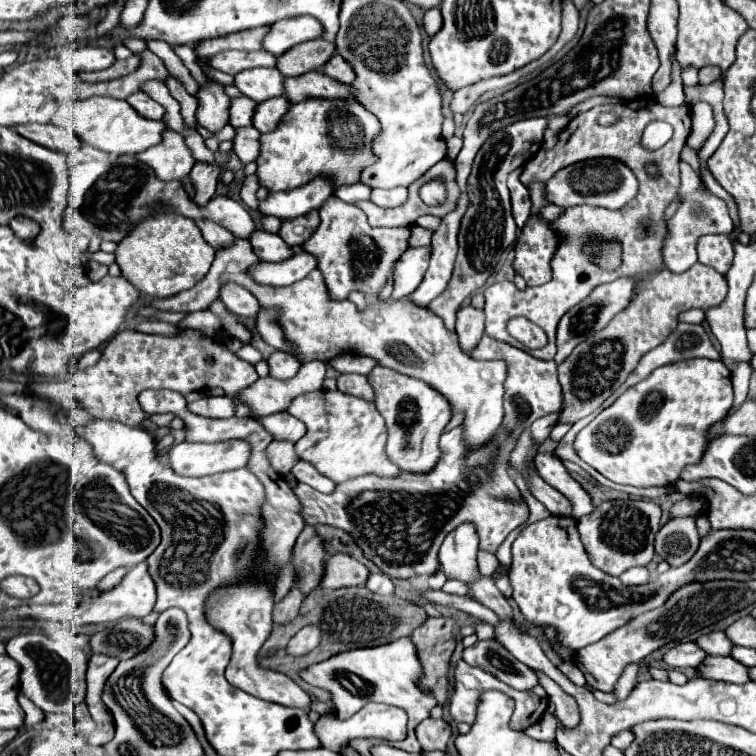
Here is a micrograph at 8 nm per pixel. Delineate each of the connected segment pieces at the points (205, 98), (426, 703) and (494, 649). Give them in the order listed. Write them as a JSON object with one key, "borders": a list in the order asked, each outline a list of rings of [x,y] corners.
{"borders":[[[[207,79],[207,83],[199,87],[197,101],[199,101],[197,123],[201,127],[205,127],[211,133],[217,133],[229,123],[231,97],[225,95],[225,89],[221,83]]],[[[403,637],[401,641],[393,641],[381,647],[371,647],[371,649],[355,649],[347,653],[339,653],[319,665],[309,667],[307,671],[301,673],[301,677],[321,689],[327,689],[333,695],[333,703],[337,707],[337,717],[347,719],[349,715],[355,715],[361,707],[367,703],[385,703],[385,705],[395,705],[407,711],[409,715],[409,727],[407,727],[407,739],[393,743],[395,747],[417,753],[421,749],[417,737],[415,737],[415,727],[429,717],[431,709],[437,705],[437,699],[421,687],[423,679],[423,665],[417,657],[417,649],[413,641]]],[[[477,641],[477,645],[465,649],[463,661],[489,671],[519,691],[531,691],[539,685],[537,673],[517,661],[499,641]]]]}

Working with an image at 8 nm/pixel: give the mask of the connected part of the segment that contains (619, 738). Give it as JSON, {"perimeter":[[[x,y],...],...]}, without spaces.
{"perimeter":[[[621,731],[617,735],[613,736],[611,739],[611,745],[624,751],[633,742],[634,738],[635,736],[631,731]]]}

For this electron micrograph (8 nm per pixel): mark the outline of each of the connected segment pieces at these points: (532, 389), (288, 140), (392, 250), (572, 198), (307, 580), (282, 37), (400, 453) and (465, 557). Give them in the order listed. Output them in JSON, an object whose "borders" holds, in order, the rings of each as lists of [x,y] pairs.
{"borders":[[[[483,335],[483,339],[479,341],[479,345],[475,347],[473,355],[475,359],[503,359],[509,365],[509,375],[505,381],[505,419],[503,425],[507,429],[519,429],[521,437],[517,441],[515,451],[511,453],[511,469],[513,471],[523,471],[525,465],[529,463],[529,459],[535,455],[531,437],[529,437],[529,427],[535,419],[547,415],[549,411],[559,411],[563,405],[563,397],[561,397],[561,385],[557,381],[557,365],[555,361],[543,361],[537,357],[531,357],[527,351],[517,349],[509,343],[491,339],[489,335]]],[[[307,99],[295,103],[279,123],[279,129],[263,135],[263,149],[257,161],[259,183],[269,191],[291,191],[315,177],[331,179],[333,189],[359,183],[361,171],[377,161],[371,145],[379,133],[379,119],[361,103],[335,99]]],[[[329,197],[319,211],[321,225],[303,243],[307,253],[315,253],[319,259],[319,271],[325,277],[331,297],[347,299],[351,291],[363,291],[365,295],[377,295],[387,281],[387,275],[395,261],[405,253],[409,241],[407,227],[371,227],[365,213],[337,197]]],[[[587,159],[575,165],[569,165],[555,173],[547,181],[547,199],[559,207],[573,207],[573,205],[595,205],[607,209],[621,209],[629,203],[637,193],[637,179],[627,165],[617,159]]],[[[307,525],[295,543],[295,565],[299,565],[299,571],[303,573],[297,587],[303,589],[305,595],[319,587],[325,573],[325,555],[323,539],[313,525]]],[[[311,15],[291,17],[291,19],[277,21],[275,25],[271,25],[271,31],[263,39],[263,49],[269,53],[283,55],[287,49],[303,41],[319,39],[321,35],[323,35],[323,25],[315,17]]],[[[375,367],[367,377],[375,389],[375,405],[383,415],[389,437],[387,437],[387,455],[389,459],[407,473],[431,473],[441,457],[439,437],[453,417],[449,401],[425,381],[407,377],[389,367]]],[[[461,523],[443,541],[439,549],[439,563],[447,579],[459,579],[467,585],[475,577],[477,569],[479,537],[473,523]]]]}

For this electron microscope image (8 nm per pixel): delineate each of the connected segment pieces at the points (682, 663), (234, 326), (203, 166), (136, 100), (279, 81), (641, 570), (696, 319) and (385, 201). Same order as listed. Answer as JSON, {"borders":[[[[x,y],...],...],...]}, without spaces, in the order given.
{"borders":[[[[677,643],[675,647],[671,647],[665,653],[663,661],[669,667],[677,669],[677,667],[697,667],[705,661],[705,657],[707,657],[707,653],[699,645],[695,645],[695,643]]],[[[215,299],[213,303],[211,303],[211,307],[209,307],[215,315],[219,315],[221,317],[221,321],[223,321],[223,327],[231,333],[231,337],[235,337],[235,339],[241,339],[241,341],[245,341],[245,343],[249,343],[251,341],[251,333],[245,329],[245,325],[235,317],[235,315],[231,315],[223,305],[221,305],[221,301],[219,299]]],[[[197,163],[193,167],[193,183],[195,183],[195,203],[205,207],[217,189],[217,181],[221,175],[221,167],[219,165],[207,165],[207,163]]],[[[133,93],[133,95],[127,99],[127,103],[129,103],[139,115],[143,115],[143,117],[147,117],[147,119],[163,119],[163,115],[165,115],[163,105],[159,105],[157,101],[153,101],[147,93]]],[[[257,67],[235,75],[235,85],[239,87],[239,91],[259,103],[269,99],[269,95],[273,97],[285,95],[283,81],[285,77],[279,73],[279,69],[265,69],[265,67]]],[[[633,567],[625,571],[619,579],[623,581],[623,585],[643,585],[649,581],[649,571],[647,567]]],[[[689,309],[689,311],[679,315],[679,321],[683,321],[683,323],[703,323],[705,321],[705,311]]],[[[395,187],[395,189],[373,189],[371,201],[383,209],[391,209],[391,207],[399,207],[407,201],[407,189],[405,187]]]]}

